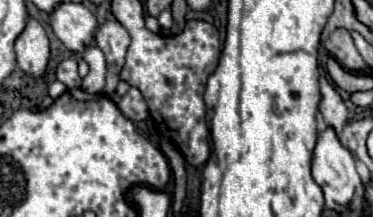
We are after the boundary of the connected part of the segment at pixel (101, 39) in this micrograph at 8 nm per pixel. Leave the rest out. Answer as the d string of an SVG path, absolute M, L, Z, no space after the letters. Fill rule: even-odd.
M106 21L96 31L96 45L106 55L106 63L108 63L106 93L112 95L120 81L120 69L124 65L126 49L130 45L130 35L118 21Z

